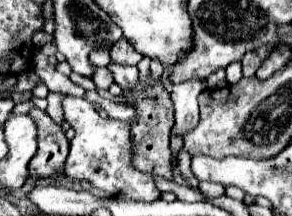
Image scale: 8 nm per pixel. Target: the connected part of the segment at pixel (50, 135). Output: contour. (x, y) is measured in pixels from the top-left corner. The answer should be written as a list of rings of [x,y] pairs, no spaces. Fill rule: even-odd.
[[[30,109],[28,113],[38,129],[38,151],[30,161],[30,175],[38,177],[56,177],[56,169],[64,167],[68,155],[68,139],[60,125],[56,125],[46,111]]]

